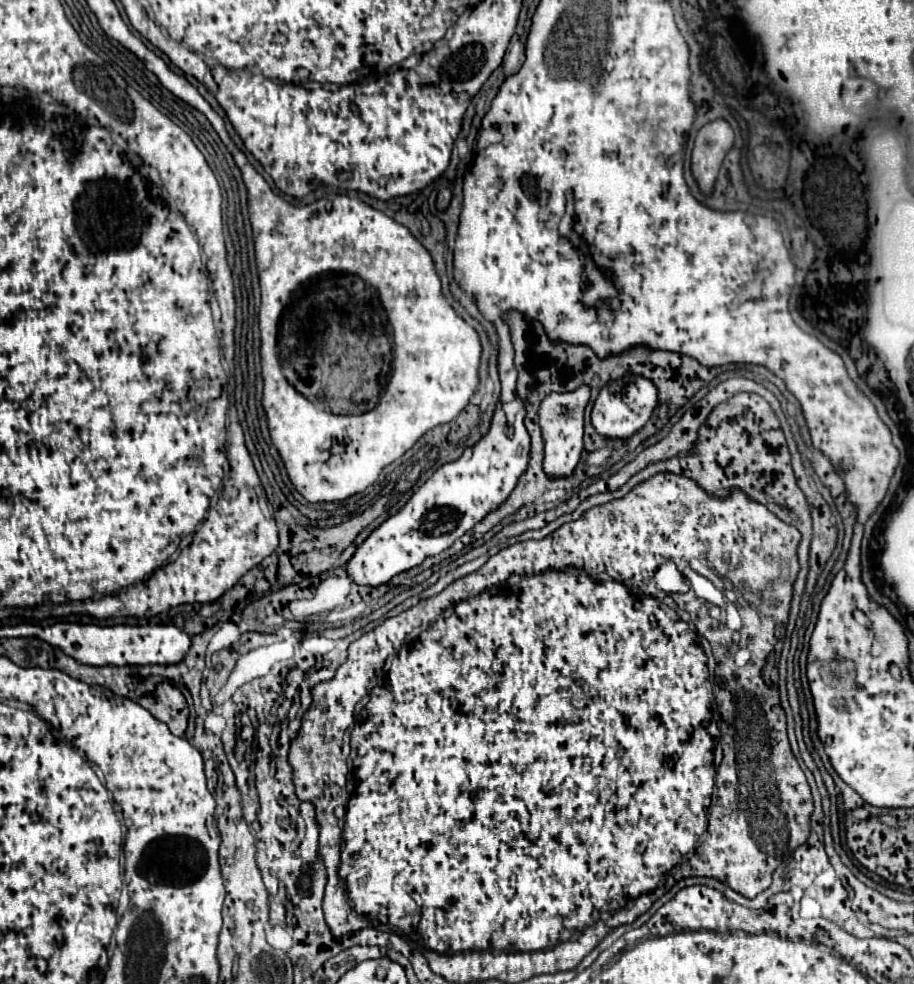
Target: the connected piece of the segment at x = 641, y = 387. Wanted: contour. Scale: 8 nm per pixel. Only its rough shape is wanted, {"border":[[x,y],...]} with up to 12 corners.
{"border":[[651,380],[609,382],[591,414],[595,432],[625,440],[659,404]]}

